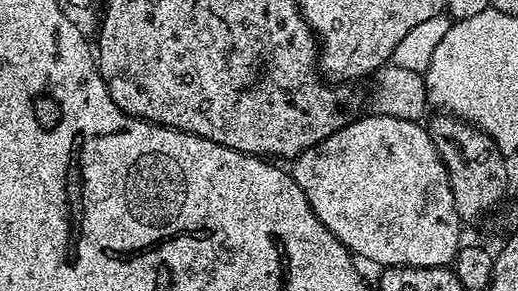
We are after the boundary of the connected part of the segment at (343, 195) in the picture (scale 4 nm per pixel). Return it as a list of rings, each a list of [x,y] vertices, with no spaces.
[[[377,112],[366,114],[353,118],[351,122],[338,128],[338,132],[334,132],[334,136],[326,136],[326,140],[322,140],[317,146],[311,146],[306,152],[291,159],[292,178],[298,184],[298,188],[302,188],[302,192],[306,196],[310,208],[314,208],[314,214],[318,216],[318,220],[322,220],[322,224],[326,224],[326,228],[330,228],[330,232],[334,232],[334,236],[338,236],[342,245],[351,250],[357,259],[365,258],[368,262],[377,262],[377,267],[380,268],[390,266],[451,267],[455,263],[456,254],[462,245],[462,239],[460,239],[462,223],[454,208],[454,192],[450,188],[450,176],[442,164],[442,156],[438,156],[438,148],[434,144],[431,133],[425,127],[423,130],[423,125],[419,121],[411,122]]]

